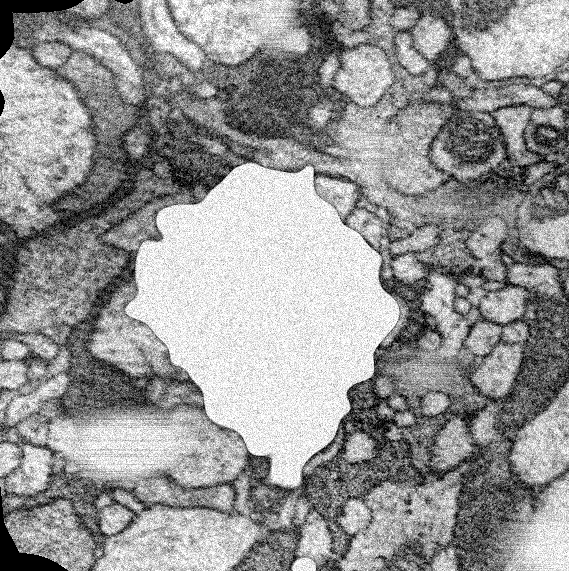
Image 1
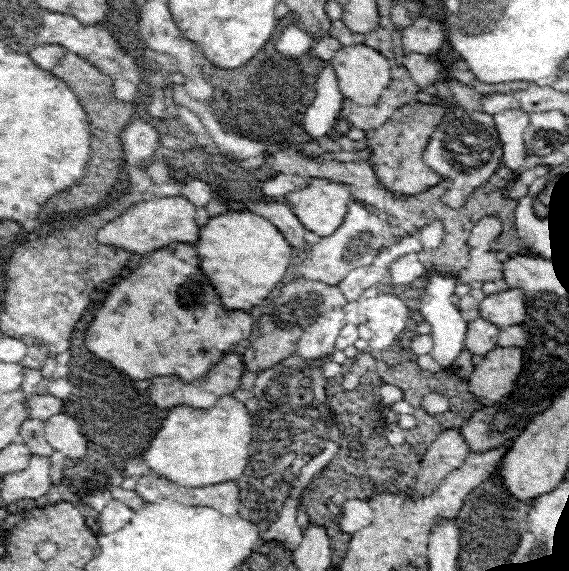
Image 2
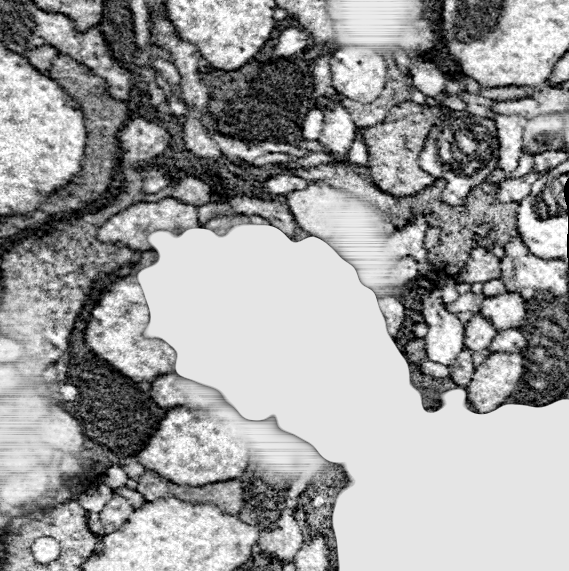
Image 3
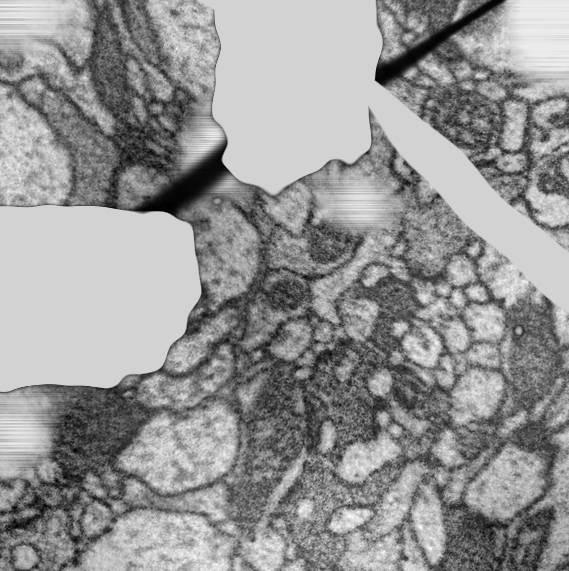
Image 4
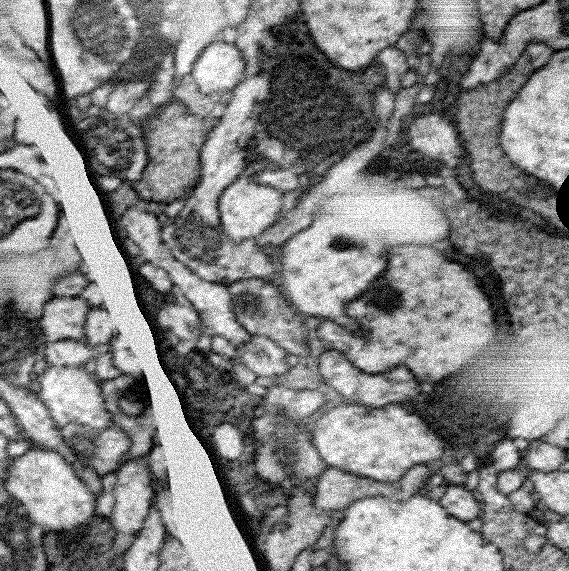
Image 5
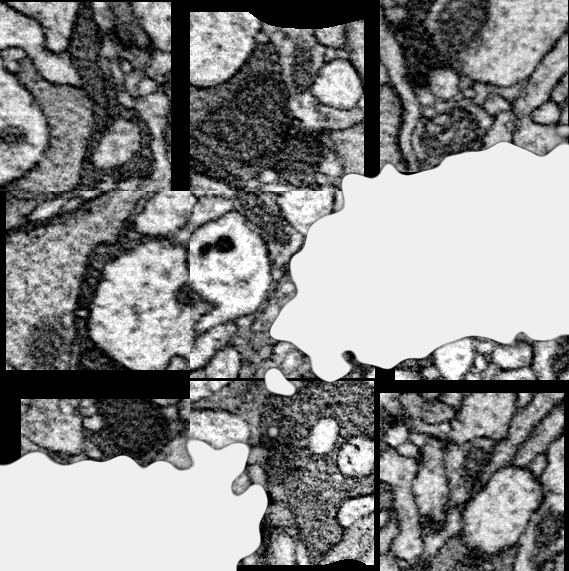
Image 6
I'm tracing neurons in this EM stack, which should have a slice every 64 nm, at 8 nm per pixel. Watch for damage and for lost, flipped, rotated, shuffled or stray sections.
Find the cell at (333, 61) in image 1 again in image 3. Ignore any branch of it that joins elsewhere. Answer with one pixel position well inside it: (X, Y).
(313, 124)

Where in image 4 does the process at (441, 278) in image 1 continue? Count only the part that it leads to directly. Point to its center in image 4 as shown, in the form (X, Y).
(423, 349)

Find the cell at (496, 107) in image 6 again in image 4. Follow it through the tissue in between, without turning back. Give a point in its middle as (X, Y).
(492, 91)

